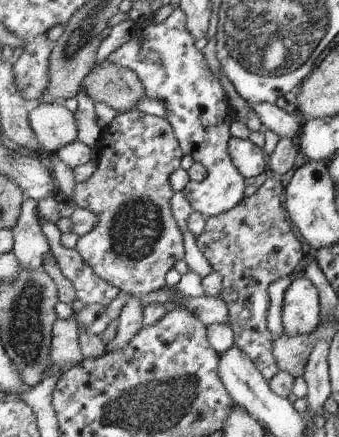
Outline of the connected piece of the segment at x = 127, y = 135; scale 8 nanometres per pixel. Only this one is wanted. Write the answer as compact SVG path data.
M131 109L124 113L117 113L117 116L107 125L102 131L102 136L97 144L98 157L97 157L97 169L92 176L85 182L75 185L74 193L71 201L74 202L75 207L81 207L82 209L89 209L95 211L98 214L98 221L95 228L90 233L80 236L78 243L75 246L75 250L81 255L81 258L103 279L110 285L117 287L122 295L141 297L149 292L155 292L155 290L161 290L165 288L165 274L175 266L178 260L185 259L185 236L183 230L179 228L179 224L170 207L170 200L173 196L173 190L169 186L169 174L173 170L179 168L181 164L181 158L184 156L184 152L181 152L182 145L178 140L178 137L174 135L173 125L165 117L148 115L147 113L138 111L137 109Z

